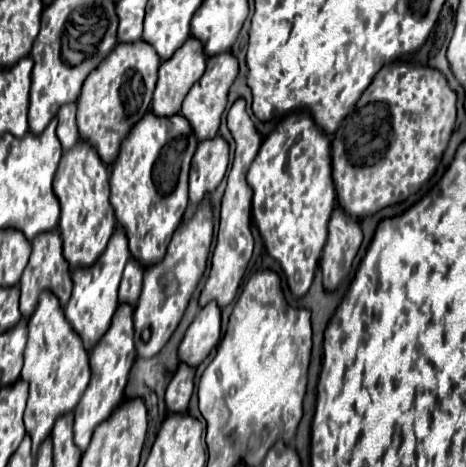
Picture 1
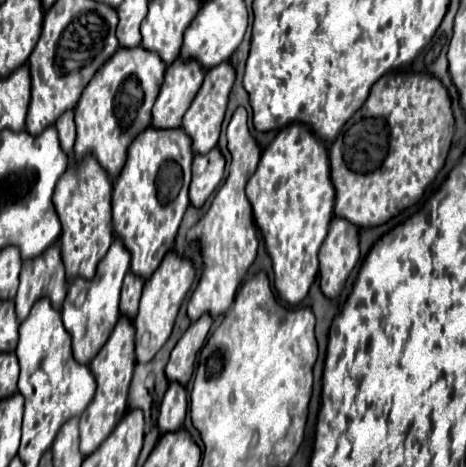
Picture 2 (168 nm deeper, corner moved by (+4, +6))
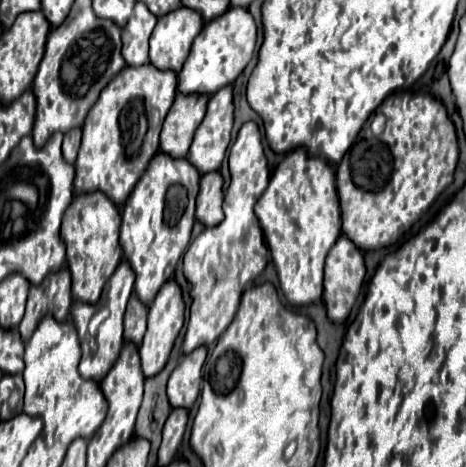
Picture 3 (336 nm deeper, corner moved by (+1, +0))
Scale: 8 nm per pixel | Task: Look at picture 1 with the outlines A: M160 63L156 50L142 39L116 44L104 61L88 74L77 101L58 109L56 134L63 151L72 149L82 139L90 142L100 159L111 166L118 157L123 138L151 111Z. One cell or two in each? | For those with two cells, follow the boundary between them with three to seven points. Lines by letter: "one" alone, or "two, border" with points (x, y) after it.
A: two, border (77, 101), (75, 120), (80, 139)

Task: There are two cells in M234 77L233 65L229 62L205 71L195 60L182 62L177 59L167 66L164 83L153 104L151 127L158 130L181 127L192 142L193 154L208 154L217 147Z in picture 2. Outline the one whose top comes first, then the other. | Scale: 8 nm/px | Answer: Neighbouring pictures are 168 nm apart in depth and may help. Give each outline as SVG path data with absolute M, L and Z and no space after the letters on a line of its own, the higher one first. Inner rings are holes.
M177 59L167 66L164 83L153 104L151 127L158 130L180 128L204 77L205 70L195 60L182 62Z
M223 62L210 70L205 71L204 81L198 90L192 105L183 116L182 126L184 132L189 136L192 142L193 154L208 154L210 150L217 147L218 137L220 136L220 126L226 114L226 105L228 97L234 85L235 72L233 65L229 62Z

